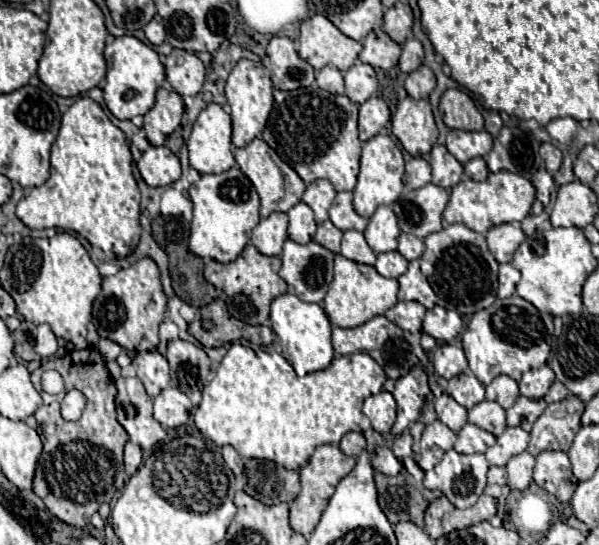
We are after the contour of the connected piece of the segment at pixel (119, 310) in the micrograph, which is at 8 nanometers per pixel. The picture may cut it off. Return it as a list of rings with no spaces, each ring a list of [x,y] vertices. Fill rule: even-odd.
[[[115,258],[106,261],[98,270],[102,277],[101,292],[93,304],[93,326],[97,334],[129,352],[157,348],[157,330],[167,308],[157,264],[151,258],[141,258],[132,265],[126,258]]]

